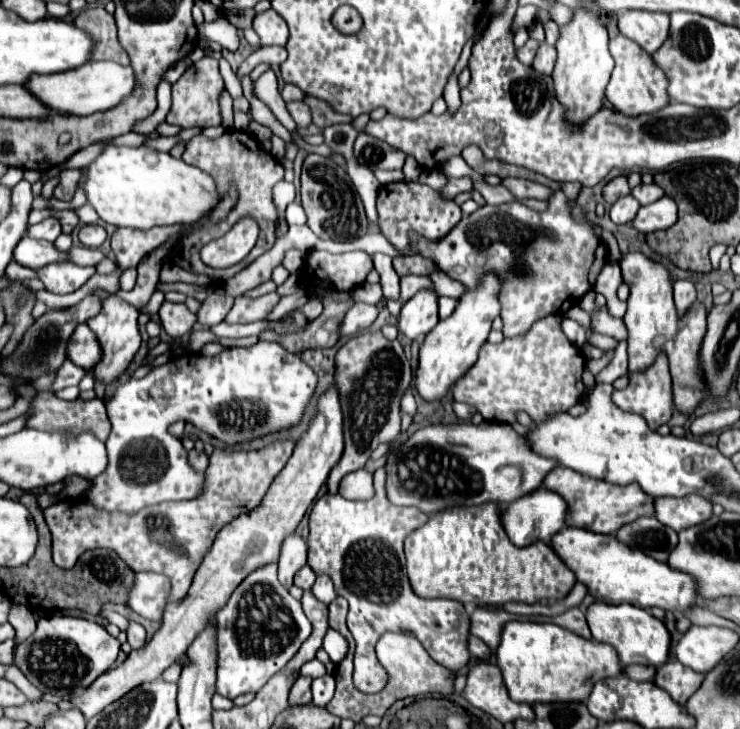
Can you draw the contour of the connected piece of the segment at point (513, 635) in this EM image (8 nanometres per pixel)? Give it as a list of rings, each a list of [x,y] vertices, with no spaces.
[[[508,621],[500,631],[500,643],[496,647],[496,665],[502,671],[508,695],[520,703],[552,703],[552,701],[586,701],[592,691],[592,681],[604,677],[622,675],[622,665],[616,651],[606,643],[596,643],[584,639],[554,623],[534,623],[534,621]]]

